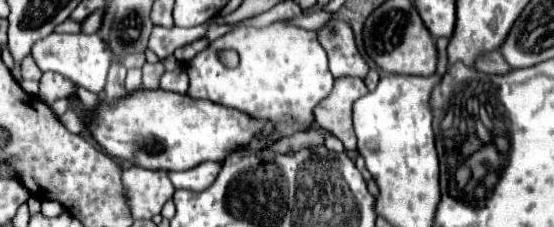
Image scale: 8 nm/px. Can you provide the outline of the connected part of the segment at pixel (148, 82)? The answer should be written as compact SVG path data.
M161 61L145 63L143 65L143 89L159 89L159 79L163 73L165 73L165 67Z

